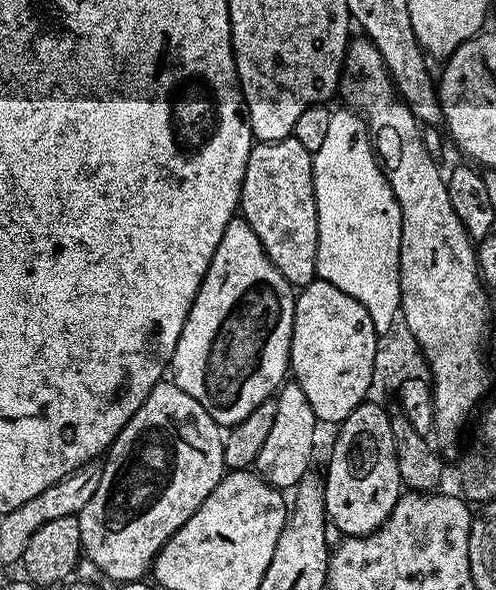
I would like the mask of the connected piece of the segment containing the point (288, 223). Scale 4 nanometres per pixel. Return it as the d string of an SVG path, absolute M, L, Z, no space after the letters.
M293 137L253 144L240 188L238 209L242 219L258 235L258 243L262 243L270 263L293 287L303 287L318 277L318 211L312 183L312 154Z

